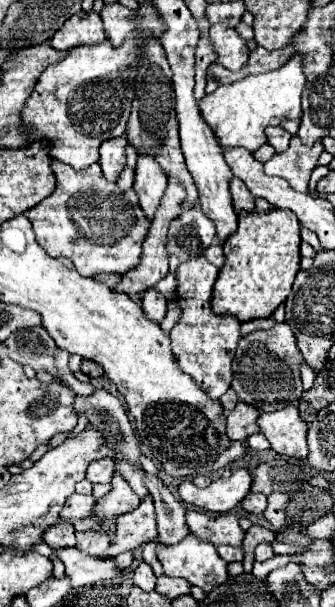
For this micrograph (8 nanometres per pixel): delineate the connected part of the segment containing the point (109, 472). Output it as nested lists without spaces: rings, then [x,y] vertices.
[[[100,458],[96,462],[92,462],[88,466],[88,472],[86,472],[86,478],[92,482],[92,484],[102,484],[102,482],[110,482],[112,476],[114,476],[114,460],[112,458]]]

